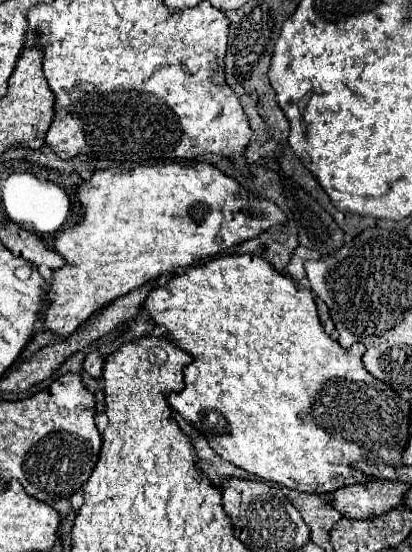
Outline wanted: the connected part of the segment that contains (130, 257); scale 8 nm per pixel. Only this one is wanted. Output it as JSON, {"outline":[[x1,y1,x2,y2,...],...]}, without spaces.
{"outline":[[208,161,196,165,170,163,152,167,140,165,136,169,124,171,96,171,90,181,78,187,78,199,86,211,84,219,62,231,52,245,66,259,66,267,54,271,50,293,54,293,56,297,52,297,50,305,44,309,44,323,56,335,70,335,94,311,106,307,132,289,158,279,160,275,186,269,200,259,212,257,246,239,258,237,272,225,288,221,286,213,276,203,248,193,238,181,224,175]]}

